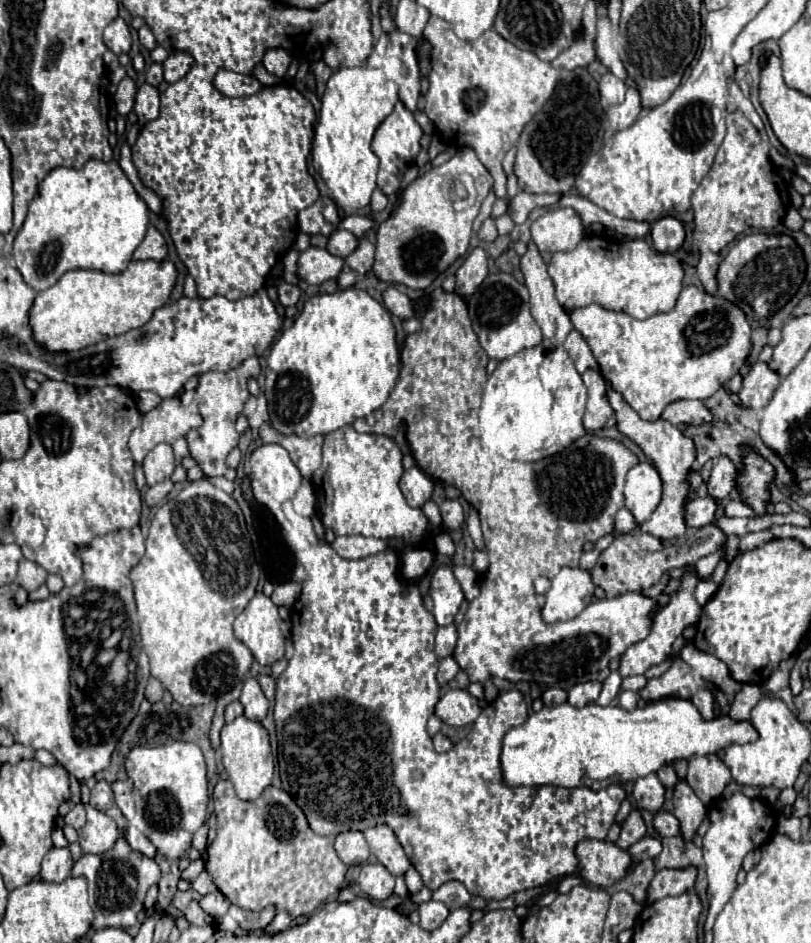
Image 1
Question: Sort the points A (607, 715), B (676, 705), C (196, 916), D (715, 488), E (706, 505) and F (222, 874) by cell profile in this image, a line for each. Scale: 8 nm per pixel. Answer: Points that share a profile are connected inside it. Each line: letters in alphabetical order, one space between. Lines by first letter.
A B
C
D
E
F

